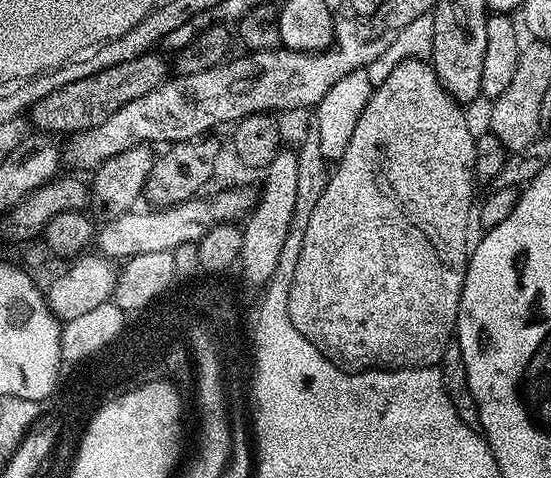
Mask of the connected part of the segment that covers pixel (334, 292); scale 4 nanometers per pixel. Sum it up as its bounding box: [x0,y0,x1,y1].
[289,58,475,370]

